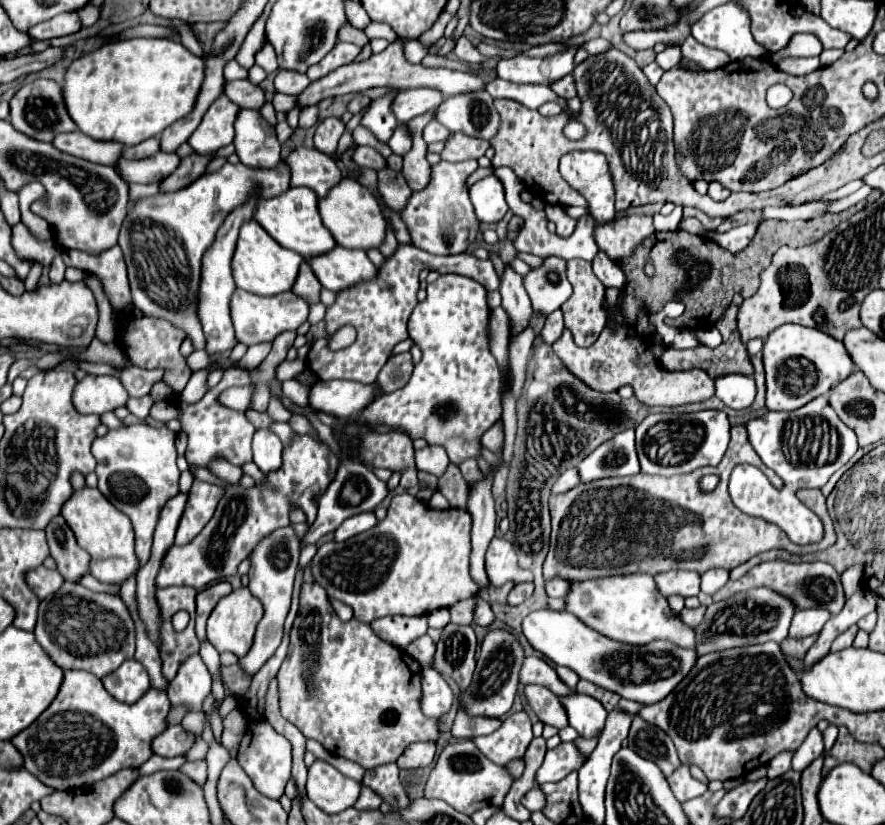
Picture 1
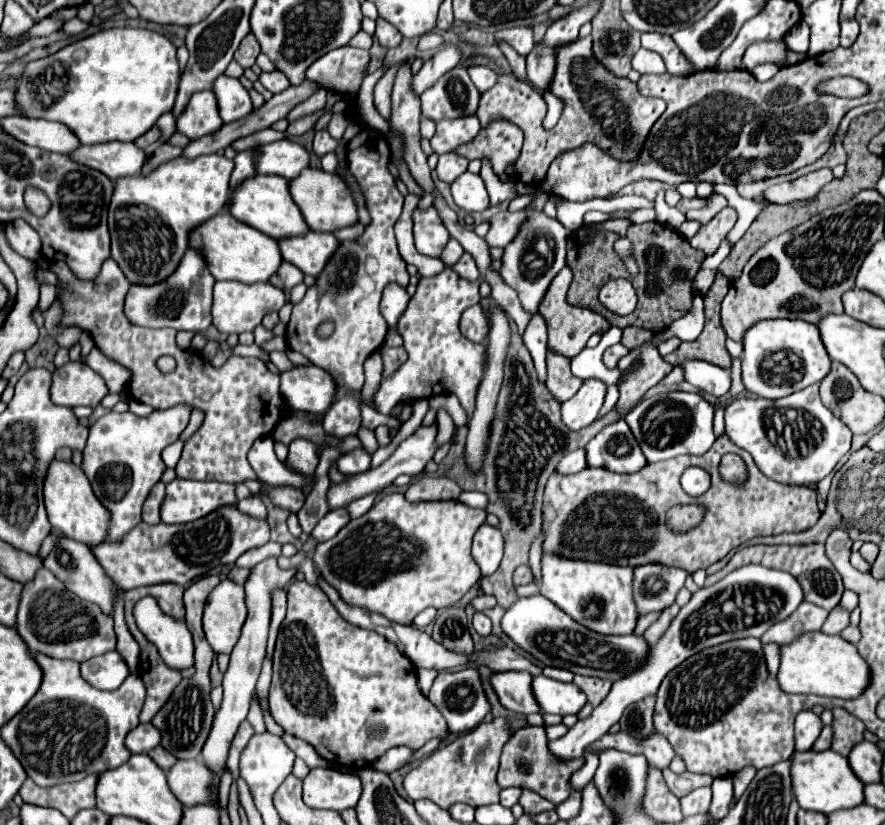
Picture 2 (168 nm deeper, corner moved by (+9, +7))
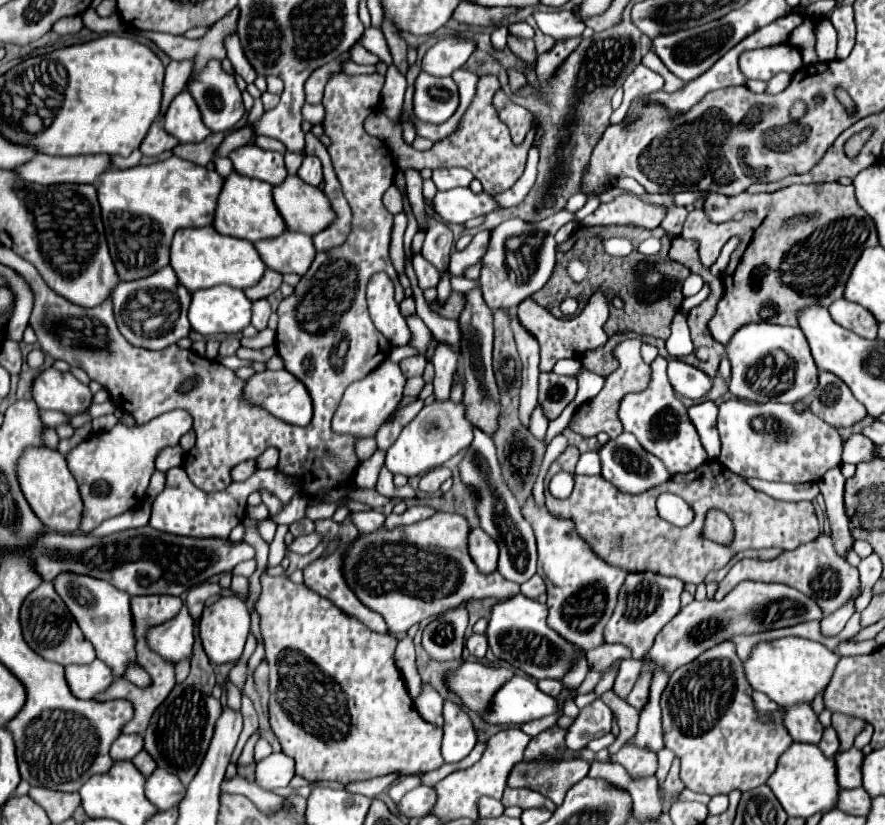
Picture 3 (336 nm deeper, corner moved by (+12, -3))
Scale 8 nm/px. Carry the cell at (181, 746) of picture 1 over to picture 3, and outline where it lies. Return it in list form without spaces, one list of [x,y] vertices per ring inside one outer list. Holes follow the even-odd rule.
[[[133,734],[133,736],[119,736],[111,744],[109,754],[113,760],[131,760],[135,754],[139,754],[139,750],[143,750],[143,736]]]

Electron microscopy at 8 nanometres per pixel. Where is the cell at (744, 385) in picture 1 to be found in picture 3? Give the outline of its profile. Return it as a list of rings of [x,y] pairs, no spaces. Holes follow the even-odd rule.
[[[669,360],[667,376],[673,390],[685,398],[703,398],[711,390],[711,380],[699,370],[683,360]]]

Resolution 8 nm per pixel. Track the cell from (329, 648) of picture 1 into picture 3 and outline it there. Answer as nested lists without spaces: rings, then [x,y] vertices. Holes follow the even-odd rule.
[[[261,574],[261,586],[263,586],[263,592],[261,592],[259,600],[255,602],[255,610],[261,618],[261,636],[263,636],[263,642],[265,642],[265,658],[267,658],[269,668],[271,668],[269,720],[271,720],[271,728],[273,728],[275,736],[281,742],[283,752],[295,760],[295,774],[303,776],[307,782],[327,780],[327,782],[351,784],[351,782],[361,782],[361,780],[369,780],[369,778],[375,778],[375,776],[385,776],[385,774],[411,776],[411,774],[423,774],[423,772],[441,768],[443,766],[443,758],[441,758],[443,730],[439,726],[431,726],[429,722],[425,722],[411,702],[407,688],[403,686],[403,680],[399,678],[399,672],[397,672],[397,666],[395,666],[395,660],[393,660],[397,638],[393,638],[389,634],[377,634],[373,630],[367,630],[367,626],[363,622],[359,622],[353,616],[347,616],[343,610],[333,606],[327,598],[321,598],[319,594],[307,590],[305,586],[293,584],[287,576]]]

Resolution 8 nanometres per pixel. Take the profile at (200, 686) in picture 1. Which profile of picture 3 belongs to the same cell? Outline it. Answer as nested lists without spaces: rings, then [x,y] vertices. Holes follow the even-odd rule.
[[[183,604],[181,612],[147,632],[147,642],[151,650],[159,652],[165,660],[179,662],[193,650],[193,618]]]

